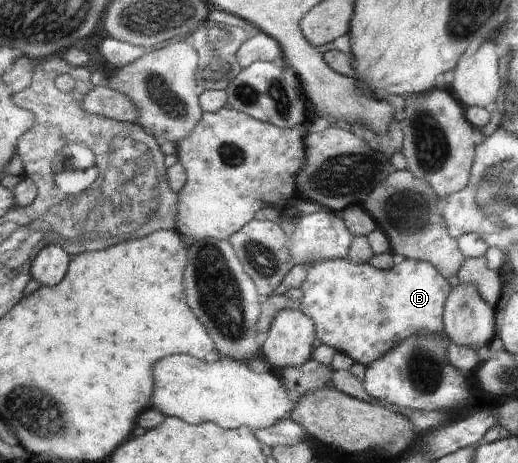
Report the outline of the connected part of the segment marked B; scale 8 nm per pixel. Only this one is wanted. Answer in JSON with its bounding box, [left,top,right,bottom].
[299,258,452,366]

